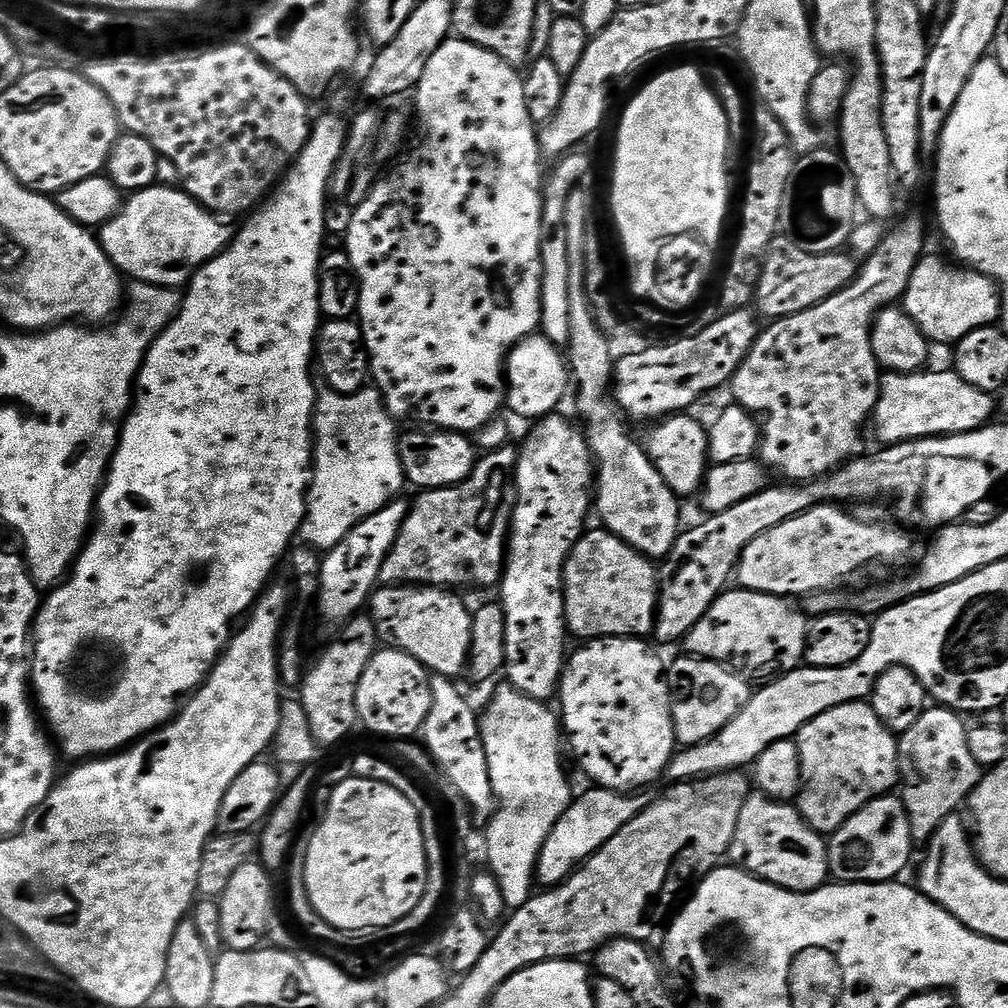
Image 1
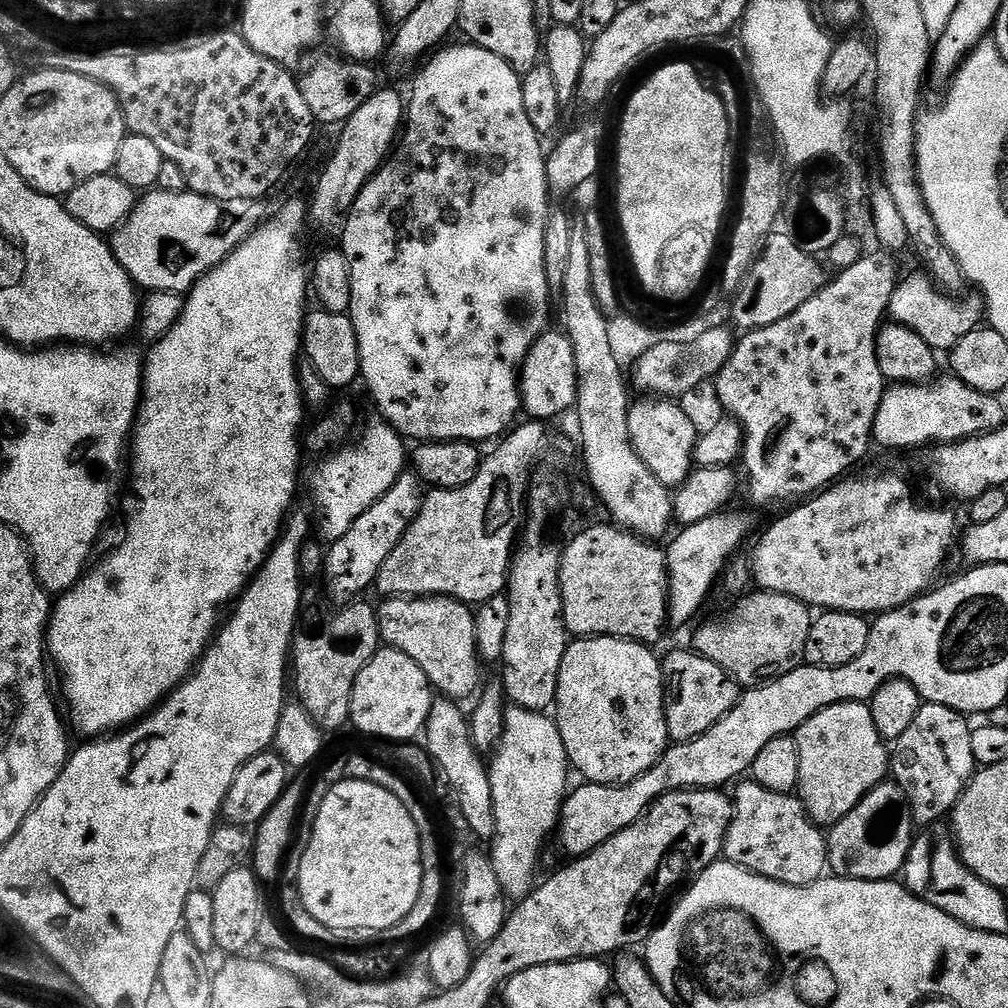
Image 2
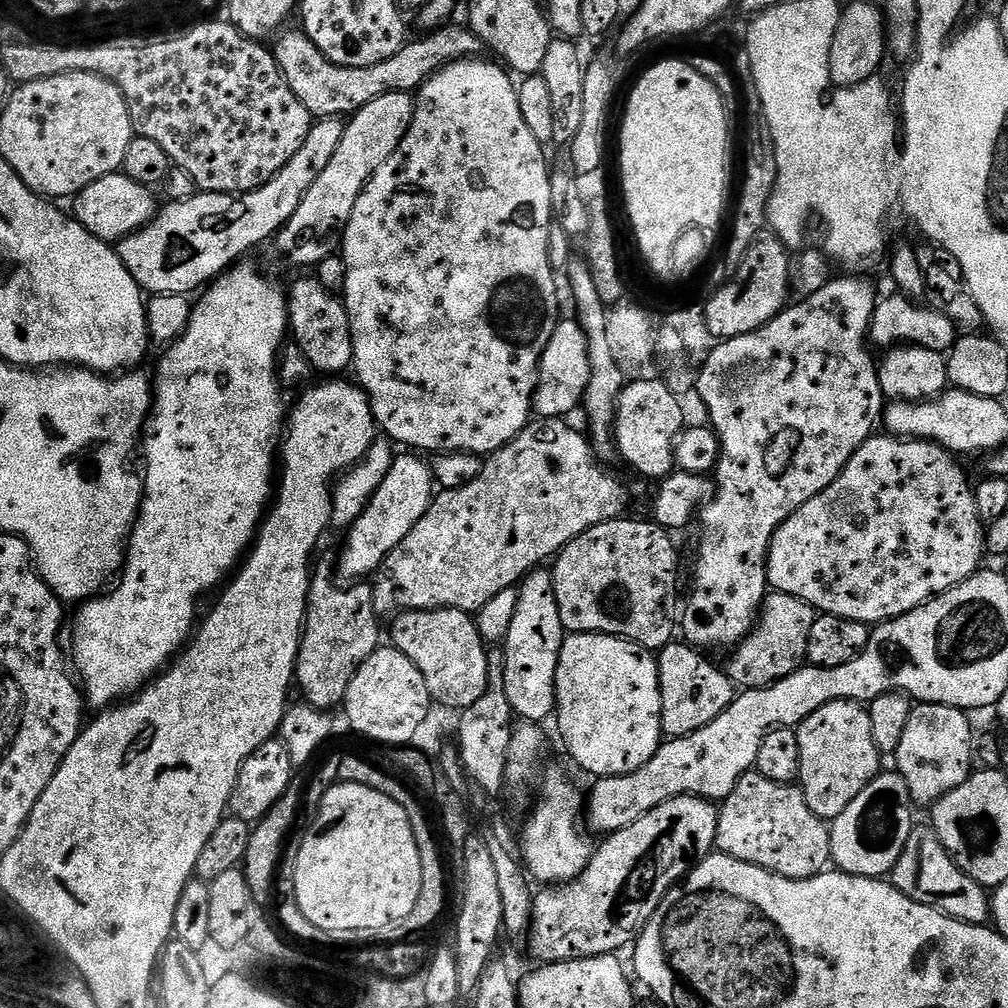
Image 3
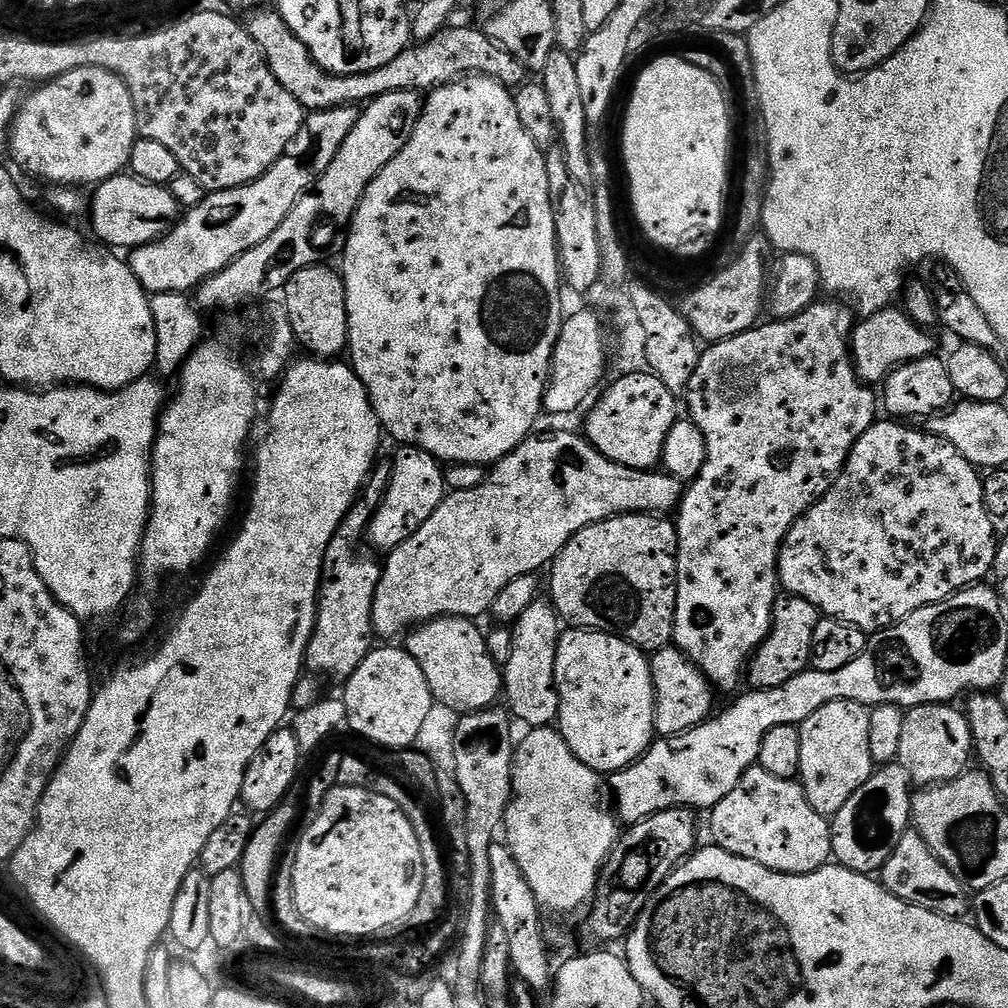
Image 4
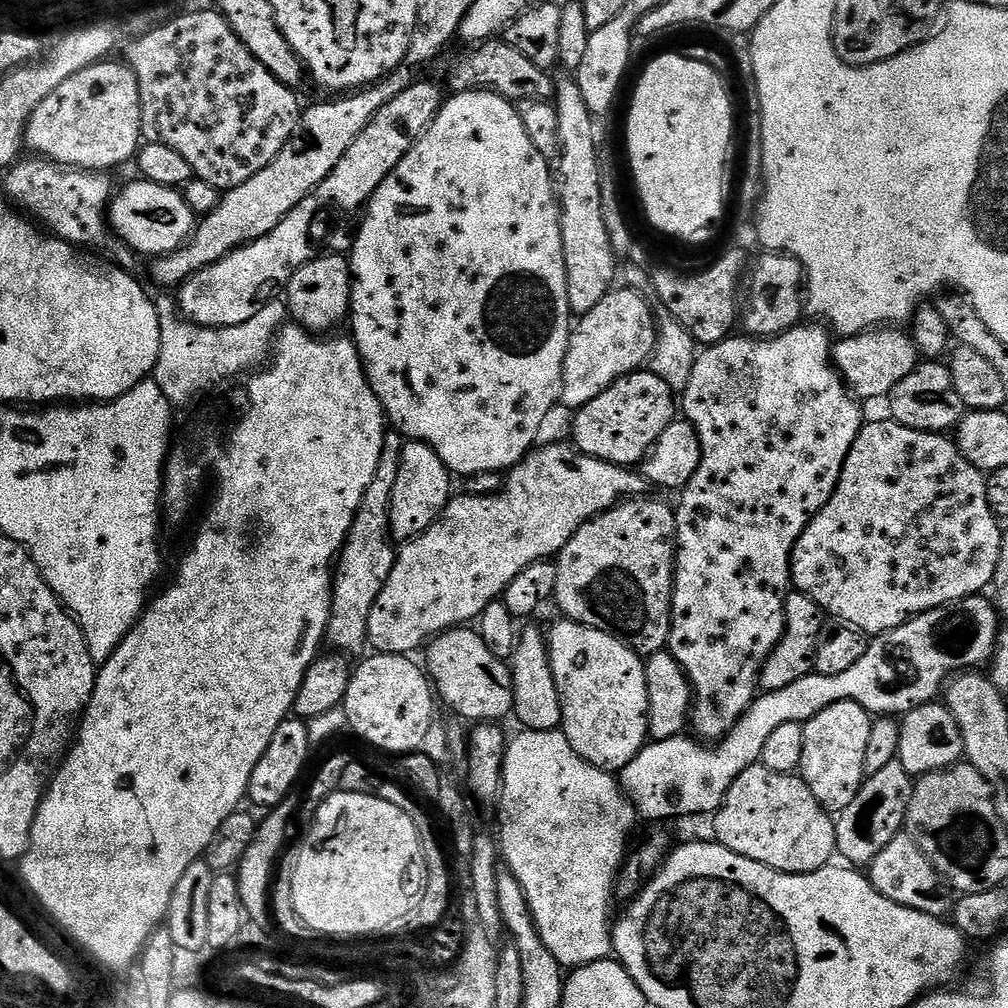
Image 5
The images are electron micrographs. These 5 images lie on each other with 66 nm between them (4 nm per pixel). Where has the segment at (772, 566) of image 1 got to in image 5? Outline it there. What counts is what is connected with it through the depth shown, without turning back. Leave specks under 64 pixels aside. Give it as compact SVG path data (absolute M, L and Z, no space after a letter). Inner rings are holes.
M885 418L865 423L860 429L858 438L854 438L854 446L850 446L850 454L846 454L846 462L842 466L842 474L834 494L830 494L830 502L818 510L815 518L802 530L798 542L792 551L792 583L795 591L806 594L818 602L818 606L829 617L851 622L858 630L875 638L882 632L889 632L913 620L923 612L935 608L946 608L971 596L981 595L984 587L991 585L996 579L998 558L1002 554L1002 538L1005 533L1000 529L1001 521L990 510L990 502L986 498L986 476L979 472L967 458L960 453L955 439L938 432L919 432L910 426L902 426L897 420Z

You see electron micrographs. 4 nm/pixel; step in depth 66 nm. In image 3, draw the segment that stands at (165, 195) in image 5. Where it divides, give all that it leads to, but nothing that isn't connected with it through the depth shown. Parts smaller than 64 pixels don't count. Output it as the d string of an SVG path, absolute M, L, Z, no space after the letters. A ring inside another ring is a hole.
M123 171L112 172L108 176L98 178L98 182L90 182L90 186L86 186L74 197L74 219L86 230L90 230L94 238L119 242L138 229L145 228L155 218L158 203L156 204L152 195L153 189L134 182L134 178L125 176Z

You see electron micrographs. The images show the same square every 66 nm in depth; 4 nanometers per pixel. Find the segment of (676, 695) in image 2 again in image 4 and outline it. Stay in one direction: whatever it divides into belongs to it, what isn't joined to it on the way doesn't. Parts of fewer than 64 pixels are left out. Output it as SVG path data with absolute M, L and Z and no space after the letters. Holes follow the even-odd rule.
M675 646L659 648L657 652L651 653L650 663L652 666L652 681L654 682L654 694L656 695L656 713L654 722L656 723L656 736L663 738L666 736L677 736L683 732L689 732L691 728L696 728L703 724L705 720L713 715L712 695L714 689L710 681L705 678L703 672Z

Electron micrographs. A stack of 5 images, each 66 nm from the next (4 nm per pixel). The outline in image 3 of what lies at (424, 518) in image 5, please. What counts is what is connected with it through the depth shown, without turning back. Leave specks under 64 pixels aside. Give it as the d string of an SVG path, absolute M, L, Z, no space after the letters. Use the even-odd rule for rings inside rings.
M396 454L386 478L370 498L364 512L347 529L344 549L338 559L338 576L344 582L364 582L380 569L381 562L418 526L422 514L430 510L438 485L432 475L432 465L420 454Z

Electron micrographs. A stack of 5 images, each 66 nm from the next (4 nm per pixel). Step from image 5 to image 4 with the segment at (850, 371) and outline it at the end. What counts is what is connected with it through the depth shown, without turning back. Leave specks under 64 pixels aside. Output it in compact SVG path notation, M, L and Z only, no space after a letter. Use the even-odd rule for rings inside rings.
M899 307L884 308L872 316L863 317L852 329L852 364L856 375L869 386L883 385L898 366L911 360L921 360L937 351L933 333L920 327Z

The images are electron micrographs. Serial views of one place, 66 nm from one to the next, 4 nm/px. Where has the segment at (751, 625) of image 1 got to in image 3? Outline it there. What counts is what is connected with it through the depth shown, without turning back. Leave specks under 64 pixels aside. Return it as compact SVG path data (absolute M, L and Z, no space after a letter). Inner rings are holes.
M769 591L760 605L760 614L752 632L737 644L726 663L728 677L737 689L768 688L774 682L805 667L810 642L810 626L818 613L794 594Z

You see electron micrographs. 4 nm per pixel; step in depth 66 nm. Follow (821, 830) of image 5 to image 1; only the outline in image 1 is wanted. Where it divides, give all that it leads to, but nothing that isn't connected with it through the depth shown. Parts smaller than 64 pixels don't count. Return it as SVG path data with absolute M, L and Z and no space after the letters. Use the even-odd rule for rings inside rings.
M763 794L749 795L742 806L727 859L743 872L791 892L813 892L830 880L825 837L805 824L795 803L771 800Z

